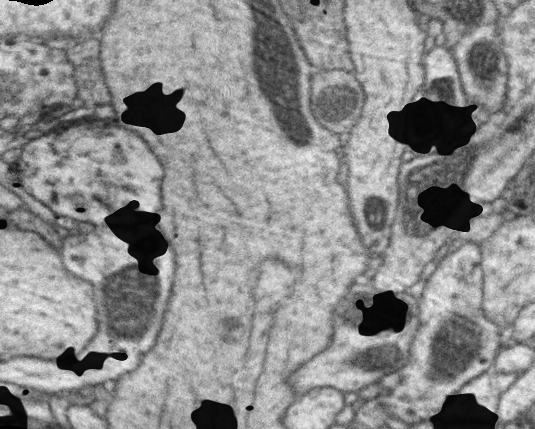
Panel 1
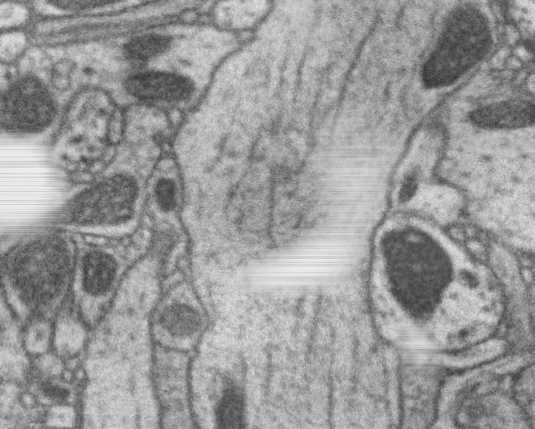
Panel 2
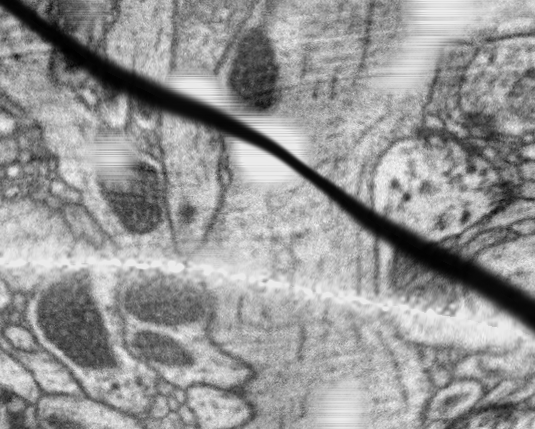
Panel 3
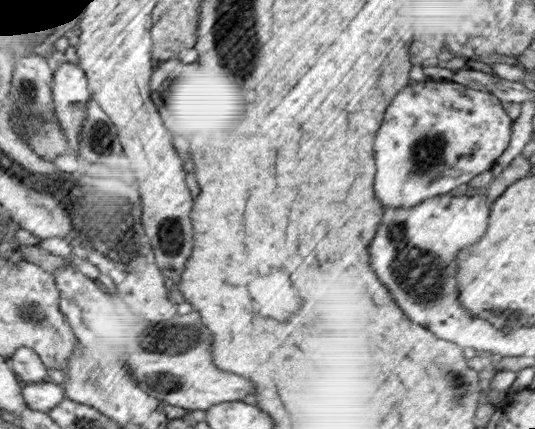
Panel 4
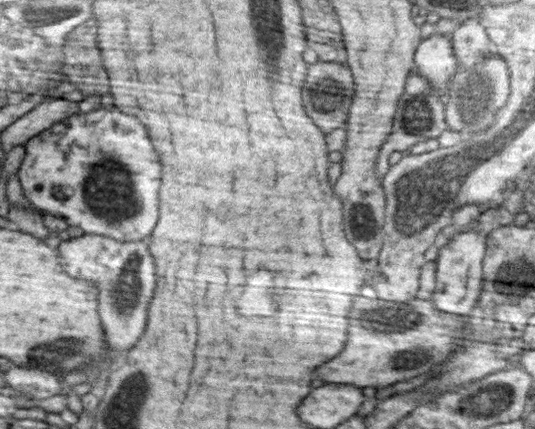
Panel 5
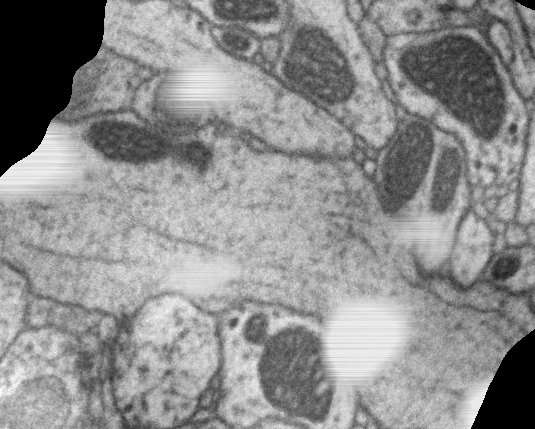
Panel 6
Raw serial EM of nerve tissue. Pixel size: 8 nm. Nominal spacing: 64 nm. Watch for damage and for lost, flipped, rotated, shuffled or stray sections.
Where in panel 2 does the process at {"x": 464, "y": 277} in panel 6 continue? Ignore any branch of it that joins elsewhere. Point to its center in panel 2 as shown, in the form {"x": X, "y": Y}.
{"x": 237, "y": 13}

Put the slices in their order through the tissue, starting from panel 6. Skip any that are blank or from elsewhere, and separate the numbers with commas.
6, 3, 1, 4, 5, 2

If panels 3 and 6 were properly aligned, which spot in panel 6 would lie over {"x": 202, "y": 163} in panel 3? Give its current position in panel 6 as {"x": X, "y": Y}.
{"x": 251, "y": 114}

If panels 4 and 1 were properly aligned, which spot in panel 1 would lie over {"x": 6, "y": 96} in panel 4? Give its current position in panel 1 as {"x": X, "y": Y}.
{"x": 503, "y": 58}

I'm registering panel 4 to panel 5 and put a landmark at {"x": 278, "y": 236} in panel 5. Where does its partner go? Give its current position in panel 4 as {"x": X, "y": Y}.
{"x": 254, "y": 239}

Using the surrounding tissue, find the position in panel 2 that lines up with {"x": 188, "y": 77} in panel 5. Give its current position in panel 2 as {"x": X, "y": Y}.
{"x": 322, "y": 359}

